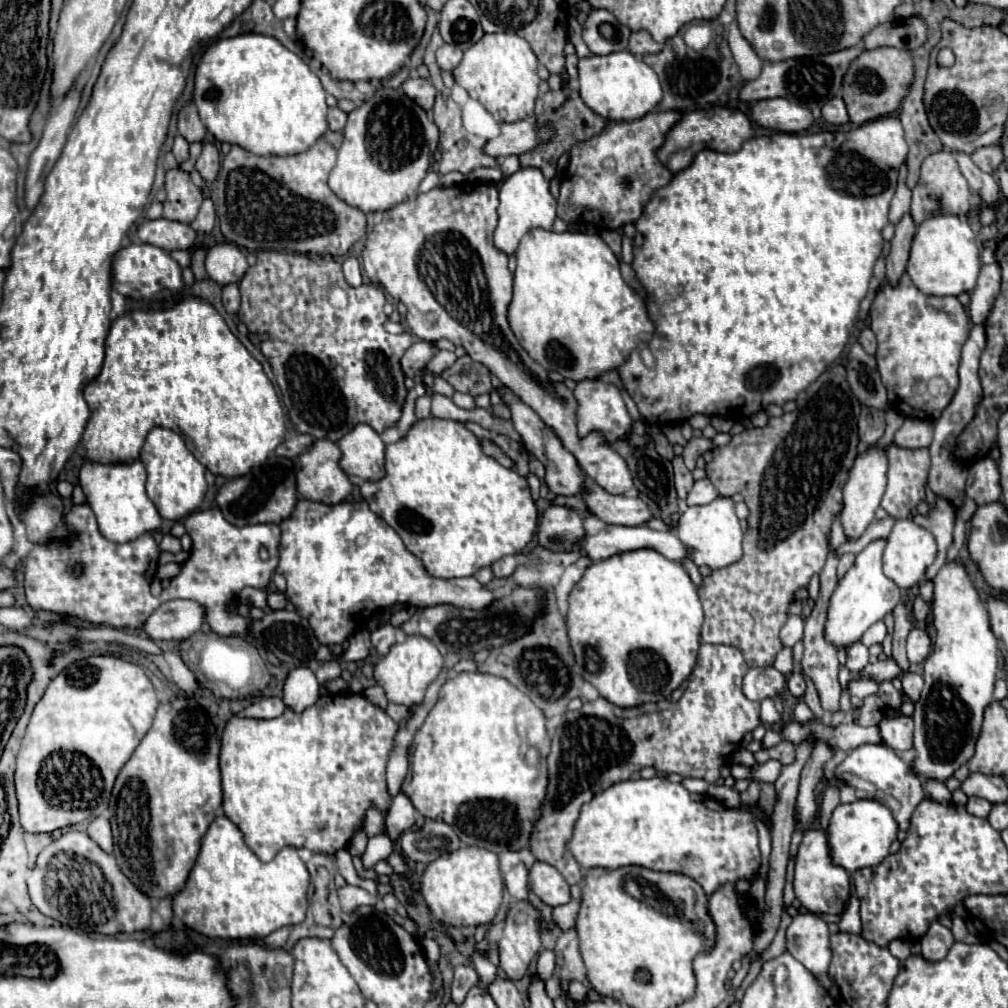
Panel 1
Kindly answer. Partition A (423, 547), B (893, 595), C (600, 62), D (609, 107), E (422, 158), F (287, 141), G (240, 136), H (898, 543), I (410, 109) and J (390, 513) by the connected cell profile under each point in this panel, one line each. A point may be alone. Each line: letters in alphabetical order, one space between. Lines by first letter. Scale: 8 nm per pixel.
A J
B
C D
E I
F G
H

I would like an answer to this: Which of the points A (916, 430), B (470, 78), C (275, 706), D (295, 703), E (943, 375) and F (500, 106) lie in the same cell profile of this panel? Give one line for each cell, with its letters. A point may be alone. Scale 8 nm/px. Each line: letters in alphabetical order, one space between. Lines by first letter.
A
B F
C
D
E

